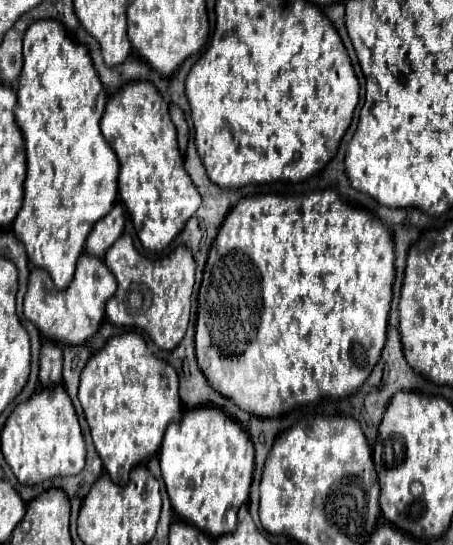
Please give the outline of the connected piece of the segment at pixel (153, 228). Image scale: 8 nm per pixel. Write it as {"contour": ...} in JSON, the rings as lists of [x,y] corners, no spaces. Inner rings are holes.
{"contour":[[[135,81],[127,83],[111,95],[105,107],[105,115],[101,119],[101,131],[107,143],[113,147],[119,159],[119,197],[125,203],[135,231],[145,249],[161,251],[165,249],[185,227],[185,223],[195,215],[201,205],[201,195],[197,193],[191,177],[183,167],[183,157],[177,147],[177,131],[169,117],[169,103],[161,97],[161,93],[149,81]]]}

